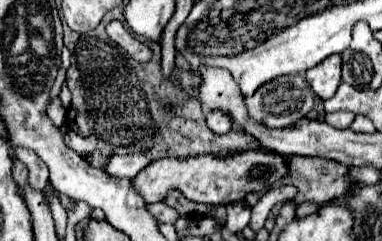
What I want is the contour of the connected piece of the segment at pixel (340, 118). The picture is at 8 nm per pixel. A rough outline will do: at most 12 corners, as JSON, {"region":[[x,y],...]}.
{"region":[[332,112],[324,118],[330,126],[342,130],[354,122],[352,112]]}

